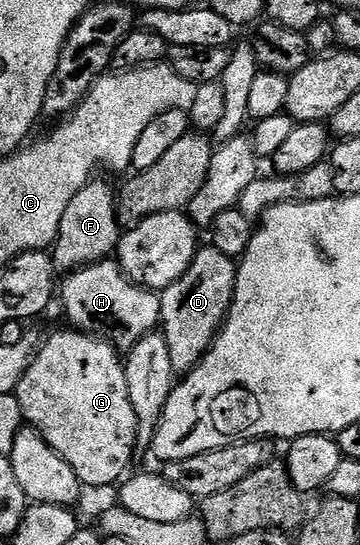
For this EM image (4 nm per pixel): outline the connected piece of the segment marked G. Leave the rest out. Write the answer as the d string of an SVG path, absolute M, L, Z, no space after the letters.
M81 328L69 329L56 331L37 351L18 385L18 401L22 404L25 421L41 431L54 450L72 464L83 484L87 487L118 484L127 477L126 469L134 462L134 449L140 439L139 420L128 388L126 363L123 355L118 355L121 354L119 347L105 337Z

